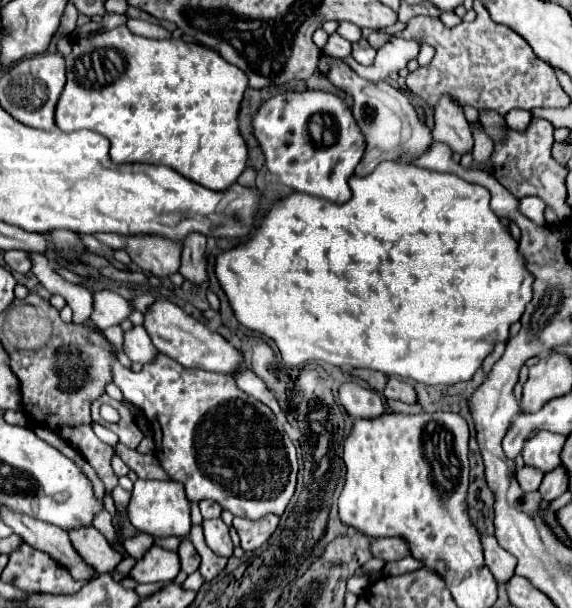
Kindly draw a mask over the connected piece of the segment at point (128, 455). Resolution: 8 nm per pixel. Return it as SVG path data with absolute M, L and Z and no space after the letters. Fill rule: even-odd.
M117 442L117 446L115 446L115 454L119 454L129 464L129 468L137 472L139 478L169 480L169 476L165 474L165 470L161 468L161 464L157 462L157 458L153 454L139 454L131 448L125 448L121 442Z

